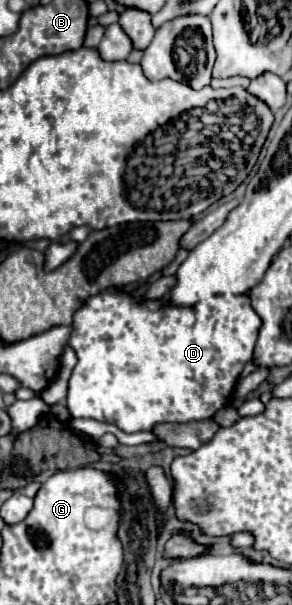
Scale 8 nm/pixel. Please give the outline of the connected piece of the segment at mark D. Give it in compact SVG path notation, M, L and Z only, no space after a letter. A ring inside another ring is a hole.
M119 287L101 291L73 313L69 347L77 355L77 365L69 379L67 409L75 419L115 423L127 433L153 431L161 423L211 419L229 405L243 367L253 359L261 323L249 295L217 295L209 305L163 307L163 299L143 303L143 297L135 297Z

